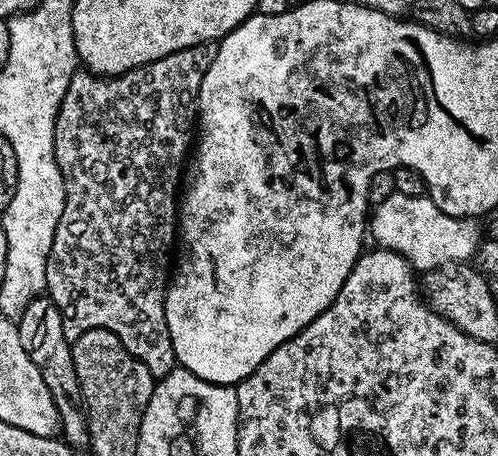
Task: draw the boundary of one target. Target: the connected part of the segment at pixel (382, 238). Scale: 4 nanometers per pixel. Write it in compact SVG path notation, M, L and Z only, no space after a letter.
M426 194L405 197L390 195L373 208L369 215L369 235L380 247L404 255L416 272L432 271L450 263L465 263L479 247L479 227L475 219L449 217Z

